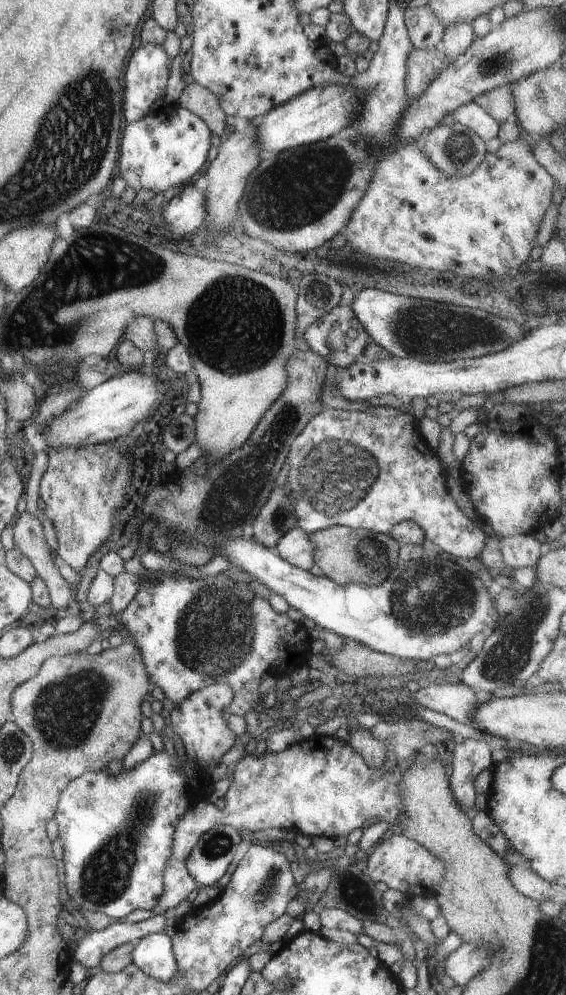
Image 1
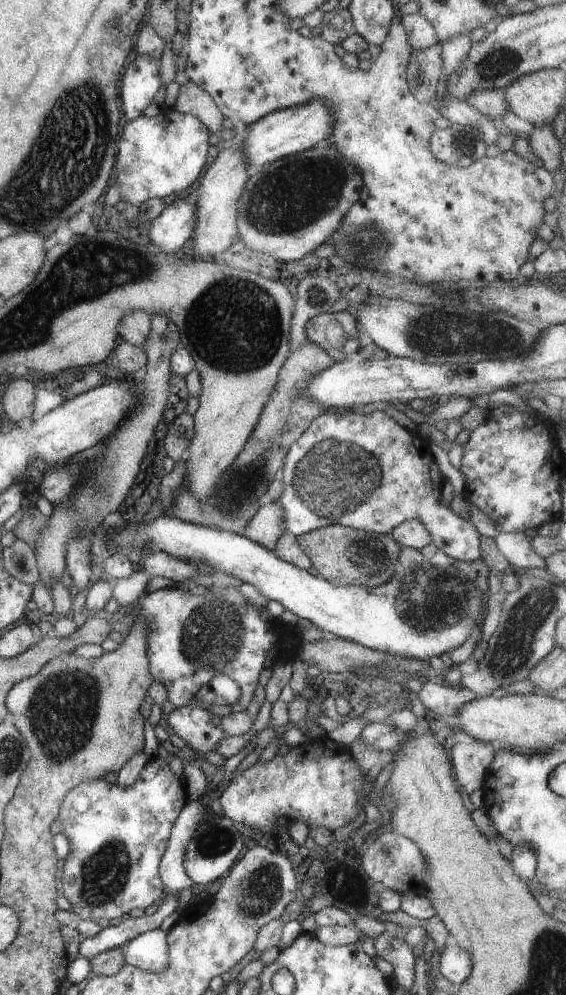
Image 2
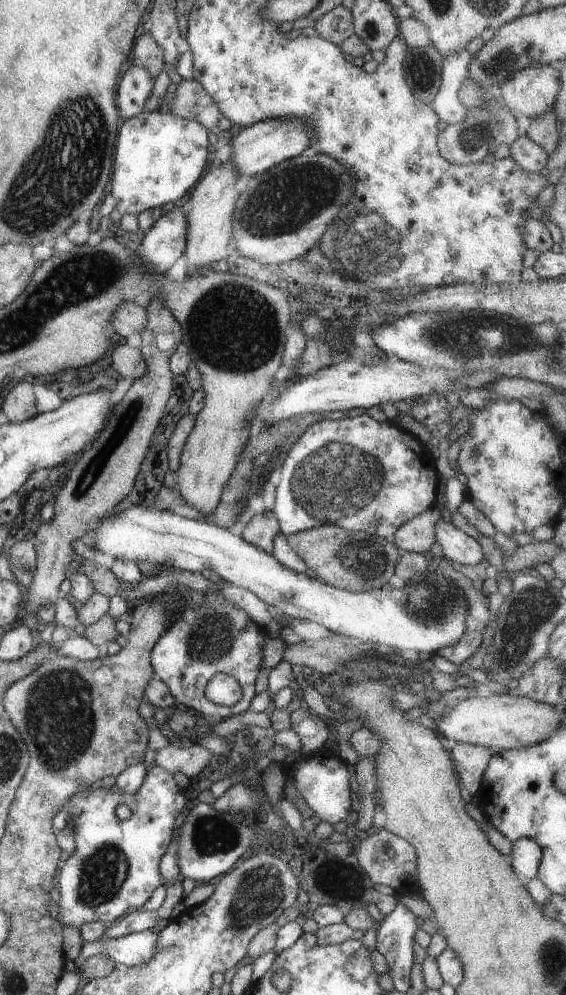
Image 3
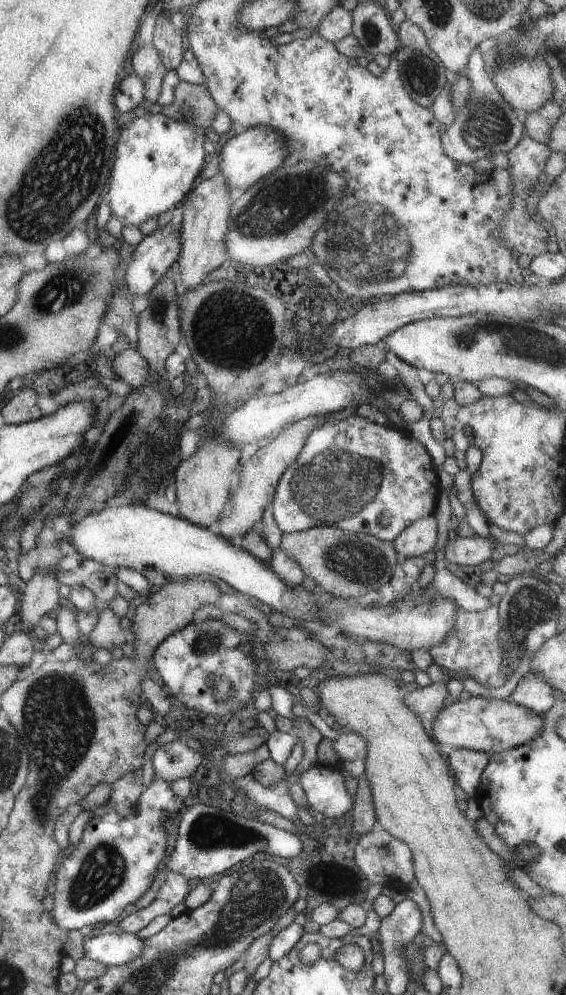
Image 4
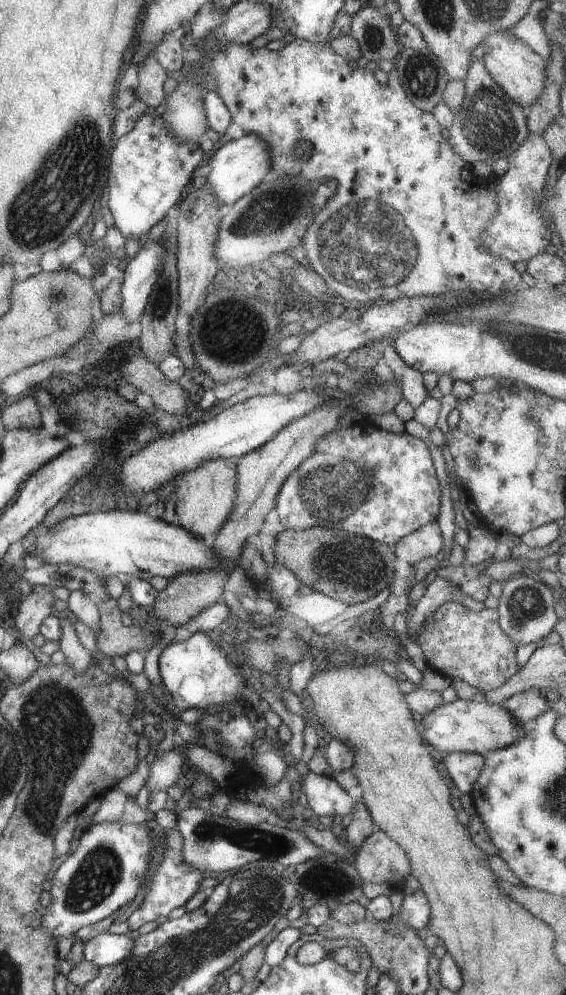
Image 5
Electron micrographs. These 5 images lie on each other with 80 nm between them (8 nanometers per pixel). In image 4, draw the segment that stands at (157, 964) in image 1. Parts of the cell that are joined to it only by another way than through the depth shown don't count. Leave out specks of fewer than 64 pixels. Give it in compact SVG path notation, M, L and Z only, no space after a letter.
M131 933L99 934L86 938L82 945L83 957L105 966L131 962L141 950L143 939Z

